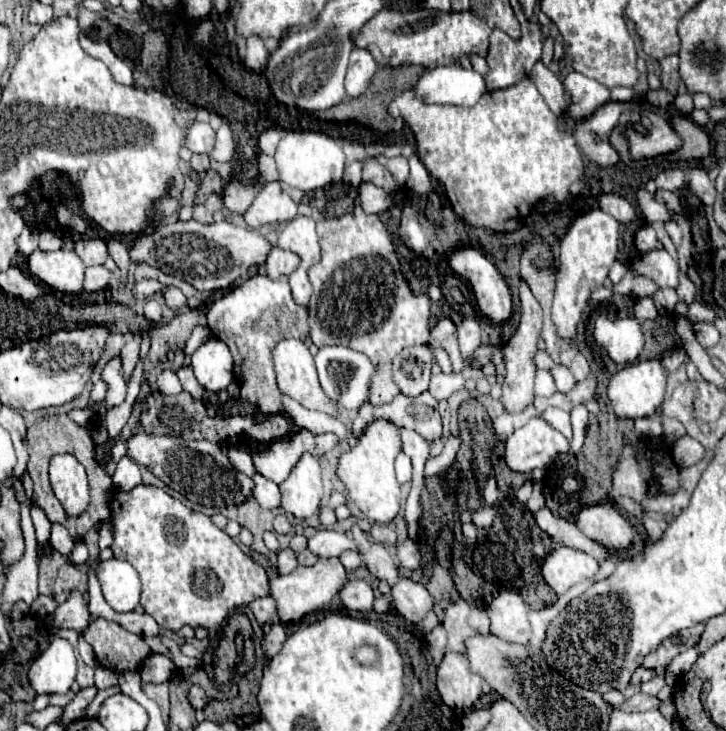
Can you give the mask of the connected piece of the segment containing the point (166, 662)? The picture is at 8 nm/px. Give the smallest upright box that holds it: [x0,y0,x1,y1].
[140,654,174,684]

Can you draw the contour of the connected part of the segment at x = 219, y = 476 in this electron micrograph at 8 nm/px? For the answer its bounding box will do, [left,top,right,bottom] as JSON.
[126,430,252,508]

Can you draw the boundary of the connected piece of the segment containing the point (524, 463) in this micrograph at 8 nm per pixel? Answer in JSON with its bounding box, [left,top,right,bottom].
[504,418,570,474]

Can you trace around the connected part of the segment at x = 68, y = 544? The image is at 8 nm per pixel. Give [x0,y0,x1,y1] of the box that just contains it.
[50,524,74,558]

